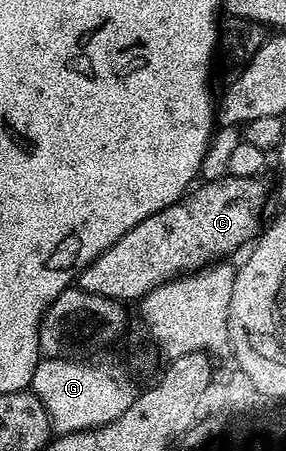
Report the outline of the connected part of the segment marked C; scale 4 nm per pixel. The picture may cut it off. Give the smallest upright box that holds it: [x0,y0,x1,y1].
[77,175,266,303]

